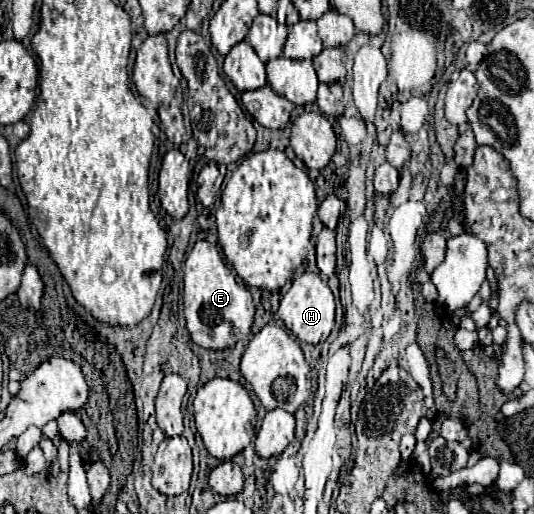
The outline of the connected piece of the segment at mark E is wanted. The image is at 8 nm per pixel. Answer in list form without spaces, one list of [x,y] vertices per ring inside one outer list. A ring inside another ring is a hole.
[[[198,241],[184,263],[184,317],[190,339],[196,345],[214,351],[228,349],[242,339],[250,331],[254,319],[250,291],[236,281],[232,269],[228,269],[218,249],[208,241]],[[232,329],[236,329],[238,335],[232,335]]]

